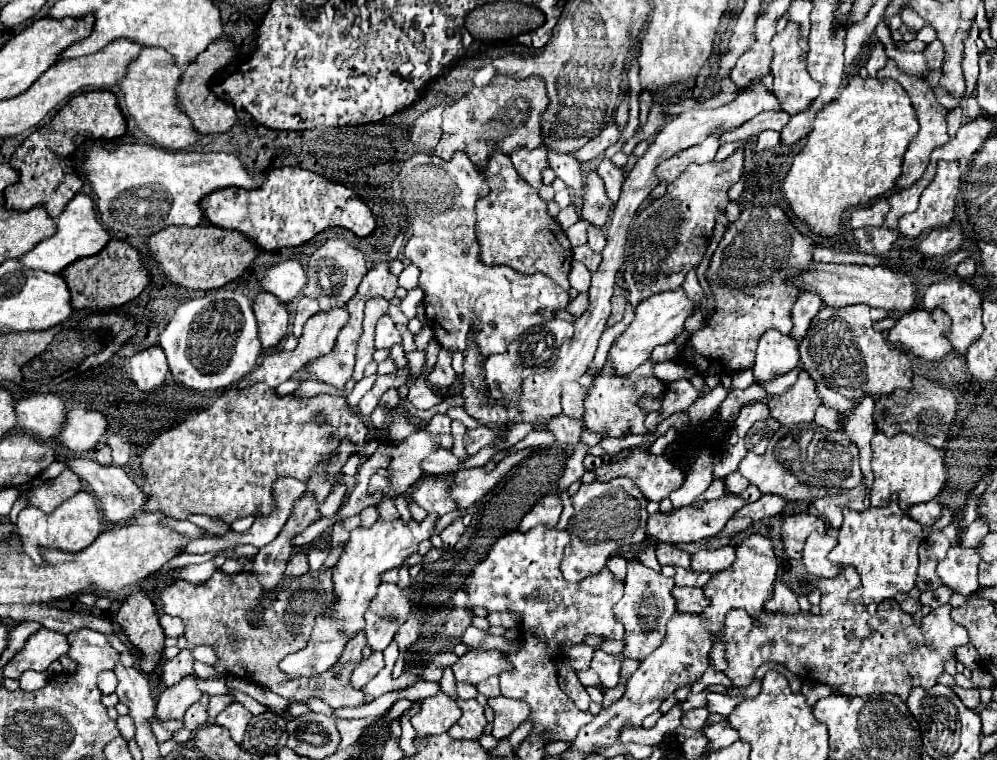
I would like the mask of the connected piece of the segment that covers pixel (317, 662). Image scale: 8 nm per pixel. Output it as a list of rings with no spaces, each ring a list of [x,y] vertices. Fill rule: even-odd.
[[[434,514],[428,516],[422,524],[416,524],[414,520],[404,524],[400,518],[392,520],[392,522],[378,520],[370,528],[358,526],[356,530],[350,532],[350,540],[338,560],[338,564],[332,570],[336,602],[326,612],[316,616],[316,624],[312,628],[312,634],[310,634],[306,648],[286,656],[280,662],[280,668],[288,678],[322,674],[338,662],[338,656],[342,654],[342,650],[346,648],[350,638],[354,638],[358,632],[364,630],[364,626],[366,626],[364,612],[368,610],[370,600],[378,592],[378,586],[382,582],[382,574],[386,570],[398,568],[410,554],[414,554],[418,550],[418,544],[422,540],[430,538],[436,522],[438,522],[438,518]]]

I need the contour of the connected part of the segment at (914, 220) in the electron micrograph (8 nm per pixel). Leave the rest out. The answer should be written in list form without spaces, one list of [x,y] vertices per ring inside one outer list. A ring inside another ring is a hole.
[[[938,162],[938,172],[932,184],[922,192],[916,212],[900,218],[898,230],[906,238],[918,238],[920,234],[948,226],[954,218],[956,196],[960,190],[958,162]]]

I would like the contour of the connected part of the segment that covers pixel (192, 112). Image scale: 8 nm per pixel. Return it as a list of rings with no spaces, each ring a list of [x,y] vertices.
[[[222,38],[222,40],[216,40],[210,44],[210,48],[206,48],[206,52],[202,52],[182,74],[182,80],[178,84],[178,104],[180,108],[190,116],[194,128],[198,128],[200,134],[222,134],[226,130],[230,130],[234,126],[234,122],[238,120],[236,118],[236,112],[234,112],[234,106],[230,102],[224,102],[220,100],[210,84],[212,84],[212,78],[222,72],[236,56],[236,44],[228,38]]]

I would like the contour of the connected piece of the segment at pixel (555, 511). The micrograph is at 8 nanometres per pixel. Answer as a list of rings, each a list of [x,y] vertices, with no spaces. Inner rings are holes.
[[[544,496],[520,522],[520,532],[528,532],[530,528],[534,526],[546,526],[546,528],[552,528],[558,524],[558,518],[560,518],[560,512],[562,512],[562,504],[556,496]]]

